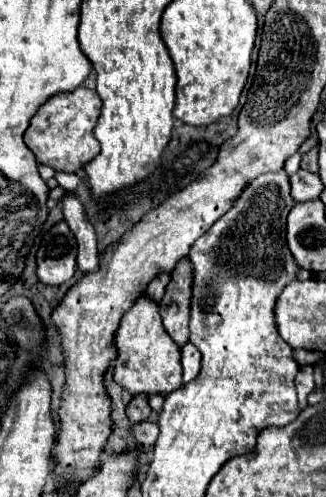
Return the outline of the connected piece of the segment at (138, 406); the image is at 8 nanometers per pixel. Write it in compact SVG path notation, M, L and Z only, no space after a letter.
M135 396L135 398L129 402L129 406L127 406L127 418L129 418L133 424L147 420L149 414L151 414L151 408L149 408L149 404L147 404L147 396Z

